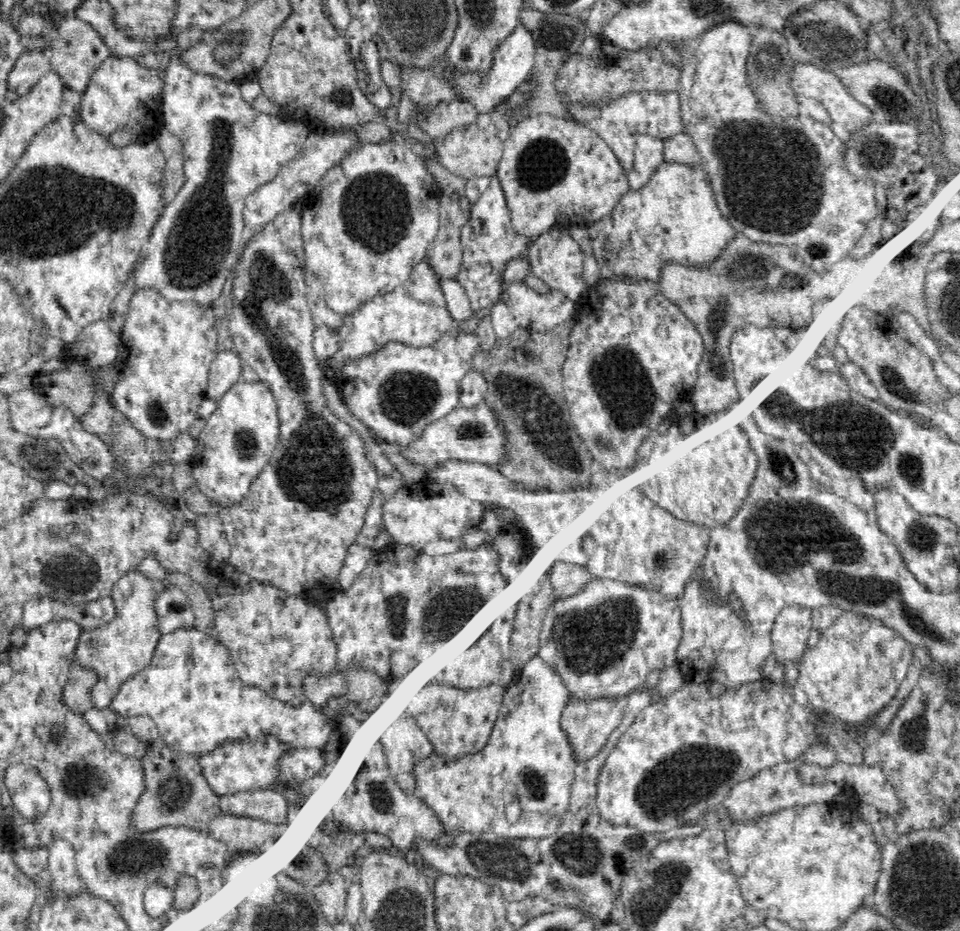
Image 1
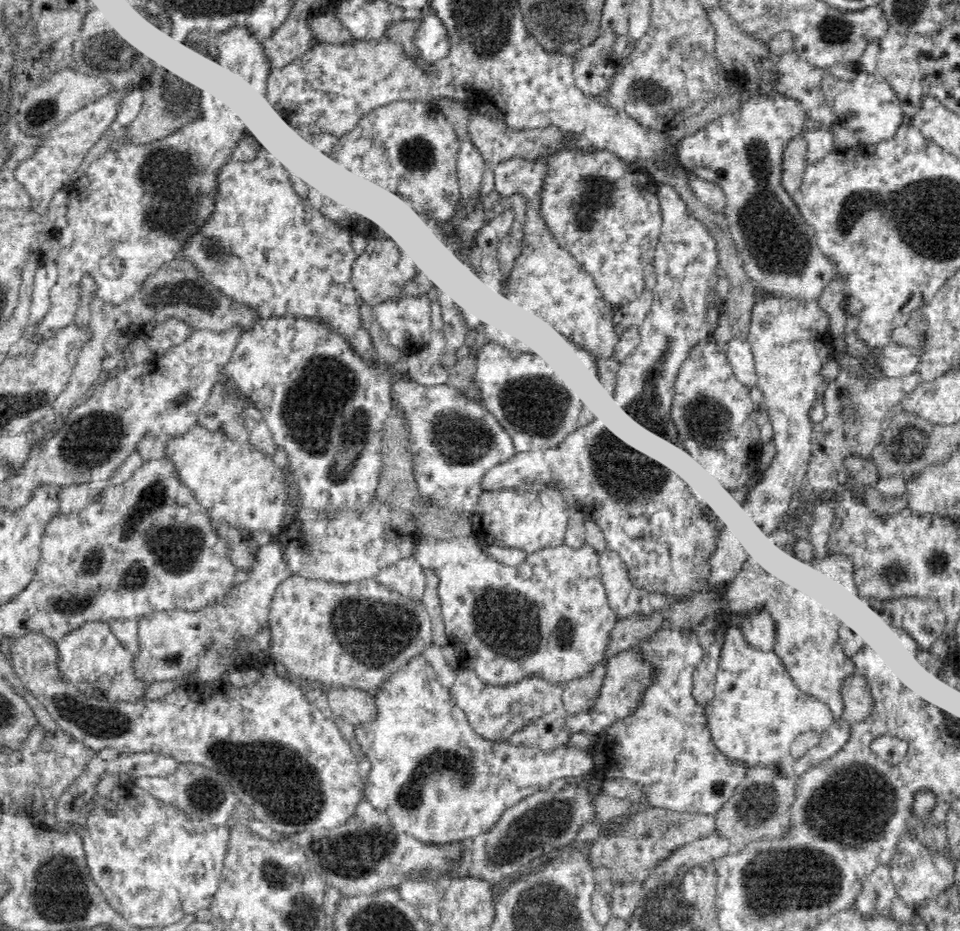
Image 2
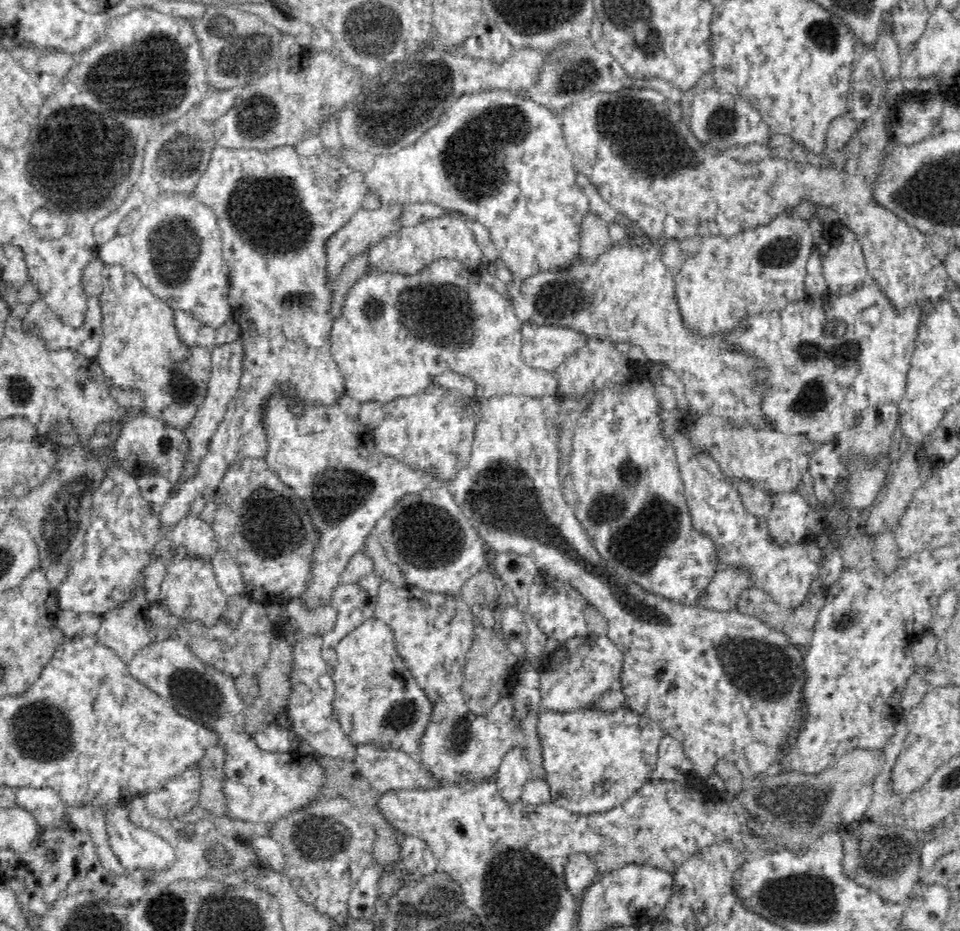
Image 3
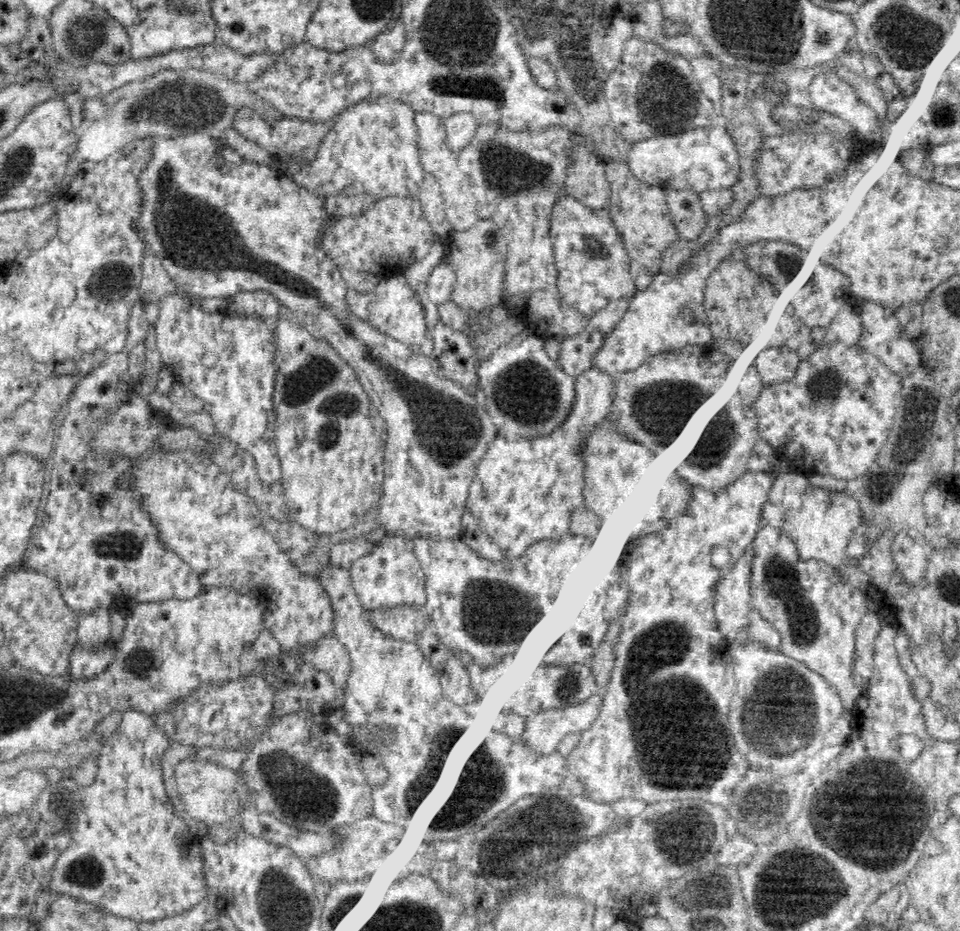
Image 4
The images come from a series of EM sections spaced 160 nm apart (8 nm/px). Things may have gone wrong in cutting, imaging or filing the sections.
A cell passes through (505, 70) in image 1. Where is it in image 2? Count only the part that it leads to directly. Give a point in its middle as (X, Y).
(431, 39)

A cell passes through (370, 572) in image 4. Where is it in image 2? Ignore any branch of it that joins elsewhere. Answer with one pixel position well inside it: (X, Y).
(407, 579)

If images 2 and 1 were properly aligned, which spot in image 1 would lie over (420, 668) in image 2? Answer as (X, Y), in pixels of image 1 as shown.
(544, 672)

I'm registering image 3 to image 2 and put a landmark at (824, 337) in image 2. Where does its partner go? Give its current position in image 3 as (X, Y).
(153, 610)

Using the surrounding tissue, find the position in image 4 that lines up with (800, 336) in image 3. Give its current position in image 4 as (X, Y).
(144, 565)

